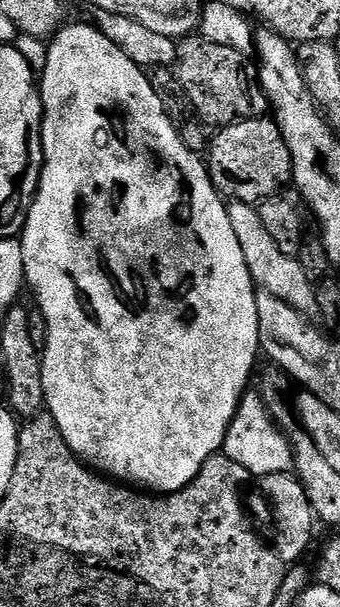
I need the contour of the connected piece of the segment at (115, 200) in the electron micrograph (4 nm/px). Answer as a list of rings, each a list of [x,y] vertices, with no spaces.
[[[70,22],[70,23],[69,23],[69,24],[68,24],[68,25],[66,25],[66,26],[64,26],[64,27],[62,27],[62,28],[61,28],[61,30],[60,30],[60,31],[58,31],[58,32],[57,32],[57,34],[56,34],[56,35],[54,35],[54,36],[52,36],[52,39],[51,39],[51,42],[50,42],[50,43],[53,43],[53,44],[51,44],[51,45],[50,45],[50,47],[49,47],[49,56],[47,56],[47,57],[46,57],[46,59],[45,59],[45,72],[43,72],[43,73],[42,73],[42,72],[40,72],[40,75],[39,75],[39,86],[40,86],[40,89],[41,89],[41,104],[42,104],[42,105],[43,105],[43,109],[44,109],[44,110],[45,110],[45,116],[44,116],[44,117],[43,117],[43,121],[42,121],[42,122],[41,122],[41,144],[42,144],[42,145],[43,145],[43,157],[44,157],[44,158],[45,158],[45,163],[44,163],[44,164],[43,164],[43,166],[41,166],[41,180],[40,180],[40,181],[39,181],[39,185],[38,185],[38,186],[37,186],[37,196],[35,196],[35,197],[34,197],[34,199],[33,199],[33,204],[32,204],[32,205],[31,205],[31,209],[30,209],[30,210],[29,210],[29,216],[28,216],[28,217],[27,217],[27,221],[26,221],[26,222],[25,222],[25,229],[24,229],[24,231],[22,231],[22,232],[21,232],[21,234],[20,234],[20,236],[19,236],[19,242],[20,242],[20,245],[21,245],[21,248],[22,248],[22,249],[23,249],[23,265],[24,265],[24,266],[25,266],[25,282],[26,282],[26,284],[27,284],[27,287],[28,287],[28,290],[30,290],[30,289],[31,289],[31,290],[33,290],[33,295],[34,295],[34,297],[35,297],[35,298],[37,298],[37,307],[38,307],[38,309],[39,309],[39,310],[41,310],[41,315],[42,315],[42,317],[43,317],[43,318],[45,318],[45,331],[46,331],[46,335],[45,335],[45,347],[44,347],[44,343],[43,343],[43,354],[42,354],[42,357],[41,357],[41,372],[42,372],[42,373],[43,373],[43,393],[44,393],[44,394],[45,394],[45,407],[46,407],[46,408],[47,408],[47,415],[48,415],[48,418],[50,418],[50,419],[53,419],[53,420],[54,420],[54,421],[55,421],[55,425],[59,425],[59,433],[60,433],[60,434],[61,434],[61,436],[63,436],[63,438],[65,438],[65,440],[66,440],[66,441],[67,441],[67,445],[68,445],[68,446],[69,446],[69,448],[71,448],[71,450],[72,450],[72,451],[73,451],[73,453],[74,453],[74,455],[76,455],[76,456],[77,456],[77,458],[78,458],[78,459],[80,459],[80,460],[81,460],[81,462],[82,462],[82,463],[84,463],[84,464],[86,464],[86,465],[88,465],[88,466],[89,466],[89,467],[90,467],[90,468],[92,468],[92,470],[94,470],[94,471],[96,471],[96,472],[98,472],[98,473],[100,473],[100,474],[102,474],[102,475],[104,475],[104,476],[106,476],[106,477],[112,477],[112,478],[113,478],[113,479],[114,479],[114,480],[116,480],[116,482],[118,482],[118,483],[120,483],[120,484],[122,484],[122,485],[132,485],[132,486],[133,486],[133,487],[134,487],[134,488],[137,488],[137,489],[148,489],[148,490],[149,490],[149,491],[150,491],[150,492],[153,492],[153,493],[160,493],[160,494],[163,494],[163,495],[169,495],[169,494],[171,494],[171,493],[172,493],[172,491],[182,491],[182,489],[184,489],[184,487],[185,487],[185,486],[186,486],[186,485],[188,485],[188,484],[189,484],[189,482],[191,482],[191,481],[192,481],[192,479],[194,479],[194,477],[195,477],[195,476],[197,476],[197,474],[198,474],[198,473],[199,473],[199,469],[203,469],[203,465],[204,465],[204,464],[205,464],[205,463],[206,463],[206,461],[208,461],[208,460],[209,460],[209,458],[211,458],[211,456],[213,456],[213,455],[216,455],[216,454],[218,454],[218,451],[219,451],[219,427],[218,427],[218,431],[217,431],[217,411],[226,411],[226,413],[232,413],[232,412],[234,412],[234,411],[236,411],[236,409],[237,409],[237,406],[238,406],[238,405],[240,405],[240,404],[241,404],[241,397],[242,397],[242,395],[244,395],[244,394],[245,394],[245,392],[246,392],[246,390],[247,390],[247,388],[248,388],[248,387],[249,387],[249,386],[250,386],[250,383],[249,383],[249,378],[251,378],[251,377],[252,377],[252,375],[253,375],[253,366],[255,366],[255,365],[256,365],[256,363],[257,363],[257,355],[258,355],[258,359],[259,359],[259,352],[260,352],[260,351],[261,351],[261,334],[260,334],[260,333],[259,333],[259,309],[258,309],[258,308],[257,308],[257,293],[258,293],[258,288],[257,288],[257,287],[256,287],[256,286],[255,286],[255,284],[254,284],[254,281],[253,281],[253,278],[252,278],[252,277],[251,277],[251,273],[250,273],[250,272],[249,272],[249,270],[248,270],[248,269],[247,269],[247,261],[246,261],[246,260],[245,260],[245,258],[244,258],[244,257],[243,257],[243,249],[239,249],[239,240],[238,240],[238,239],[237,239],[237,238],[236,238],[236,237],[235,237],[235,229],[231,229],[231,217],[230,217],[230,216],[229,216],[229,208],[228,208],[228,206],[227,206],[227,203],[226,203],[226,200],[225,200],[225,199],[224,199],[224,198],[223,198],[223,196],[222,196],[222,194],[221,194],[221,192],[220,192],[220,191],[218,191],[218,190],[217,190],[217,188],[216,188],[216,187],[214,187],[214,186],[213,186],[213,182],[212,182],[212,181],[211,181],[211,177],[210,177],[210,176],[209,176],[209,168],[208,168],[208,166],[207,166],[207,163],[206,163],[206,160],[205,160],[205,159],[204,159],[204,158],[202,158],[202,156],[201,156],[201,155],[200,155],[200,154],[198,154],[198,152],[196,152],[196,151],[193,151],[193,150],[191,150],[191,148],[190,148],[190,147],[188,147],[188,146],[187,146],[187,144],[185,144],[185,142],[183,142],[183,140],[181,140],[181,132],[180,132],[180,131],[178,131],[178,130],[177,130],[177,127],[176,127],[176,125],[174,125],[174,123],[173,123],[173,122],[172,122],[172,121],[171,121],[171,117],[170,117],[170,116],[169,116],[169,115],[168,115],[168,113],[166,113],[166,111],[165,111],[165,110],[164,110],[164,109],[163,109],[163,101],[159,101],[159,93],[155,93],[155,89],[151,89],[151,81],[150,81],[150,80],[149,80],[149,76],[148,76],[148,74],[146,74],[146,72],[145,72],[145,71],[144,71],[144,70],[143,70],[143,69],[142,69],[142,68],[141,68],[141,67],[140,67],[140,66],[139,66],[139,65],[135,65],[135,61],[131,61],[131,57],[127,57],[127,53],[123,53],[123,52],[122,52],[122,51],[120,51],[120,50],[119,50],[119,49],[115,49],[115,45],[111,45],[111,41],[107,41],[107,37],[103,37],[103,33],[102,33],[102,32],[101,32],[101,31],[100,31],[100,29],[98,29],[98,28],[97,28],[97,26],[96,26],[96,25],[90,25],[90,24],[89,24],[89,23],[88,23],[88,22],[86,22],[86,23],[87,23],[87,24],[85,24],[85,23],[73,23],[73,24],[72,24],[72,23],[73,23],[73,22]]]

